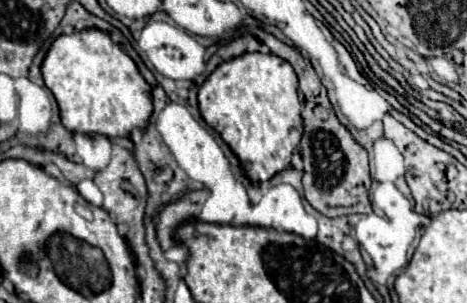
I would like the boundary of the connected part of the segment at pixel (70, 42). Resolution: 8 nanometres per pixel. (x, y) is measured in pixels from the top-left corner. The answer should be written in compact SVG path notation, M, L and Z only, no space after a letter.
M83 29L71 35L59 35L49 51L45 53L41 61L41 73L47 89L57 99L59 113L61 113L61 123L71 131L71 133L99 133L107 137L129 137L129 133L139 127L145 129L149 123L149 115L153 111L151 103L151 87L145 83L141 77L137 65L133 59L111 41L111 37L101 31L101 29Z

